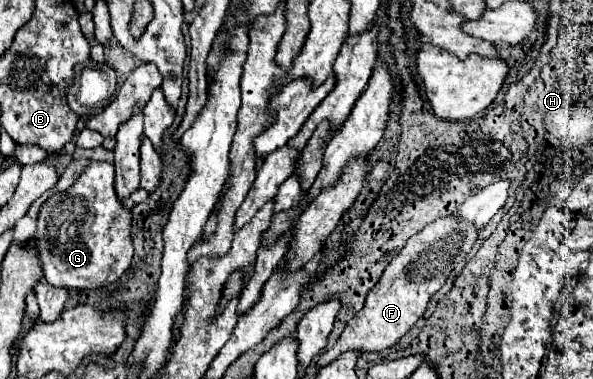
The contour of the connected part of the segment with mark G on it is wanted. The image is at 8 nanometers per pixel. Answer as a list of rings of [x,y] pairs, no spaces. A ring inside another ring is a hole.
[[[92,161],[82,173],[82,177],[64,195],[58,193],[54,199],[48,199],[40,209],[38,229],[34,239],[38,245],[44,279],[50,285],[62,287],[66,291],[88,291],[104,287],[108,283],[116,283],[132,261],[134,249],[130,239],[130,227],[132,227],[132,213],[120,203],[114,191],[114,165]]]

